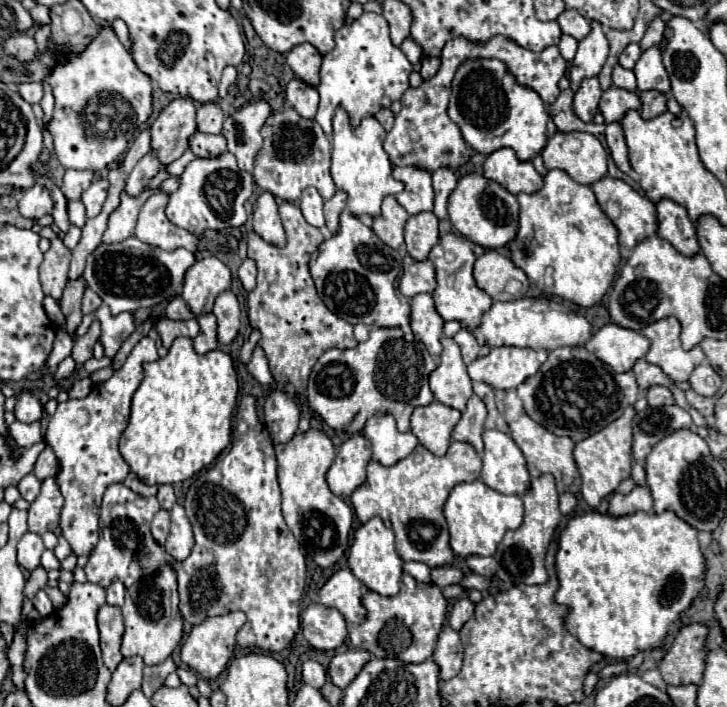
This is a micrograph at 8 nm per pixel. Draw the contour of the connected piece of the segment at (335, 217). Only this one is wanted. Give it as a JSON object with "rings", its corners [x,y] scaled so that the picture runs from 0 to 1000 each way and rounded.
{"rings":[[[464,270],[458,281],[447,284],[447,310],[450,310],[450,324],[455,330],[464,330],[464,321],[466,321],[466,304],[469,298],[475,296],[475,287],[477,287],[477,276],[472,270]]]}

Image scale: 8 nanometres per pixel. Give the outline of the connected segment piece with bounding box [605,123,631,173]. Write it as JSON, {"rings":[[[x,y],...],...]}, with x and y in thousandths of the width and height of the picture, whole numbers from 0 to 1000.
{"rings":[[[838,174],[835,182],[832,182],[832,194],[835,194],[835,205],[838,205],[840,222],[849,231],[849,236],[857,245],[868,245],[868,233],[865,233],[865,225],[862,225],[862,202],[860,202],[854,177],[851,174]]]}

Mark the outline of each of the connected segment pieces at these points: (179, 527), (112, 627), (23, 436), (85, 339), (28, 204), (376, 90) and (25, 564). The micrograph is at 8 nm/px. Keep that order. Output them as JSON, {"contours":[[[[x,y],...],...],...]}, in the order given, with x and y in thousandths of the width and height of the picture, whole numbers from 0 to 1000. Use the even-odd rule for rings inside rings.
{"contours":[[[[241,714],[235,720],[235,751],[227,765],[227,779],[238,785],[241,793],[252,793],[260,788],[265,777],[265,751],[263,740],[254,728],[254,720],[249,714]]],[[[144,856],[133,864],[133,884],[139,895],[139,921],[142,921],[142,938],[150,949],[158,949],[164,935],[169,932],[164,915],[169,901],[169,870],[166,859]]],[[[21,595],[12,601],[12,612],[28,632],[43,632],[59,622],[54,597],[34,600]]],[[[128,451],[122,468],[120,468],[114,477],[109,477],[109,479],[103,482],[103,488],[100,488],[100,499],[98,499],[98,505],[103,508],[106,516],[114,516],[120,508],[128,505],[128,488],[131,488],[131,482],[136,479],[136,474],[139,474],[136,454]]],[[[48,259],[40,270],[32,273],[26,281],[26,298],[37,310],[54,310],[59,304],[67,304],[73,298],[73,281],[70,270],[54,259]]],[[[499,18],[494,27],[472,35],[461,47],[461,69],[444,78],[442,92],[442,117],[439,129],[439,157],[433,171],[442,177],[447,191],[455,194],[455,168],[464,151],[472,151],[480,160],[486,180],[502,165],[513,165],[521,154],[535,154],[541,143],[549,143],[552,134],[563,126],[565,89],[557,75],[543,66],[535,55],[535,35],[527,21]]],[[[34,754],[23,771],[23,796],[32,805],[45,808],[48,802],[54,802],[59,779],[62,774],[59,774],[56,760],[51,754]]]]}

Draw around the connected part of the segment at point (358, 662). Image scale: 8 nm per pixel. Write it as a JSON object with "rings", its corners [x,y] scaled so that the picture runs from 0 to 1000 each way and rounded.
{"rings":[[[480,918],[475,924],[464,924],[455,938],[453,938],[453,955],[455,963],[475,975],[497,949],[497,943],[510,932],[508,921],[497,921],[497,918]]]}

